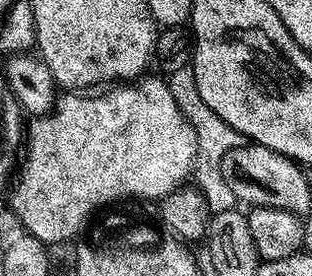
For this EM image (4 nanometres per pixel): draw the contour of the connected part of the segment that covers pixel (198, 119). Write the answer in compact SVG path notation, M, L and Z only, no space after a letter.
M190 65L179 68L178 71L168 75L167 81L175 102L179 104L180 110L195 128L199 174L201 170L201 177L197 182L195 180L195 184L201 195L207 200L210 215L234 209L237 201L233 191L227 185L227 180L223 180L222 158L226 156L227 152L246 145L246 138L235 132L225 121L220 120L219 116L203 103L198 89L193 86L193 70Z

